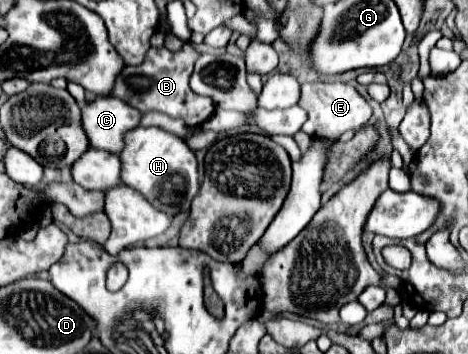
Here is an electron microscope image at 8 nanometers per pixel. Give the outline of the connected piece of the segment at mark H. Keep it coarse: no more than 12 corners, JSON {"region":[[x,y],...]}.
{"region":[[161,127],[125,135],[123,183],[169,215],[199,193],[195,153]]}

